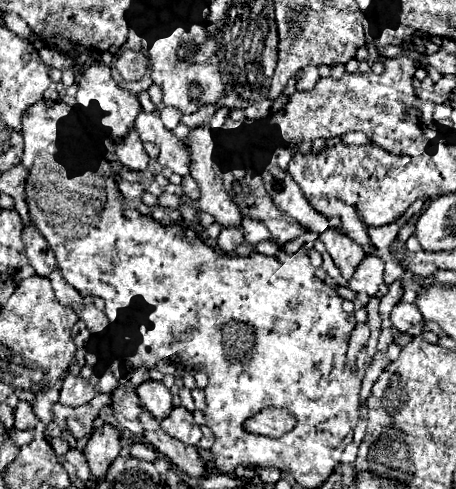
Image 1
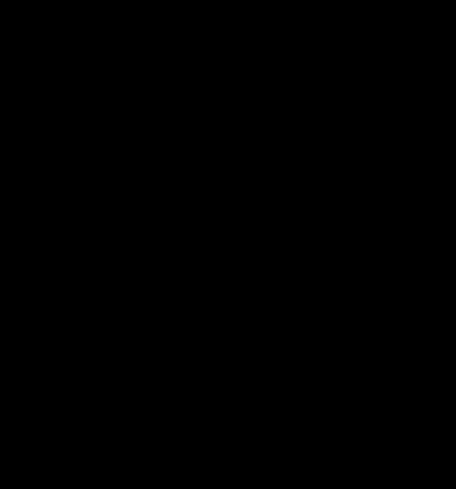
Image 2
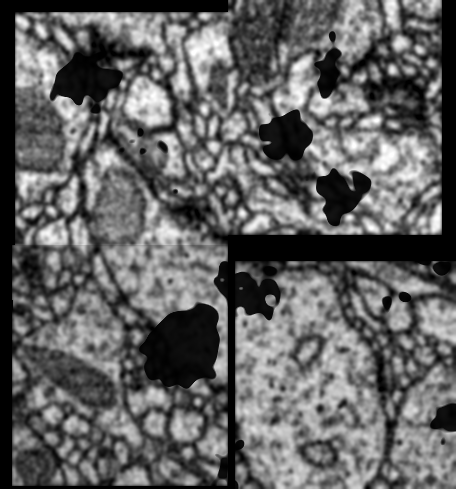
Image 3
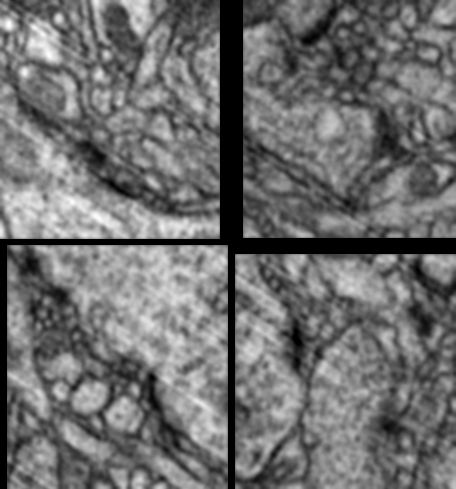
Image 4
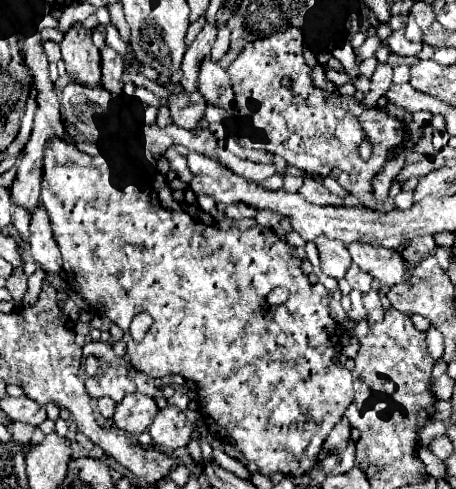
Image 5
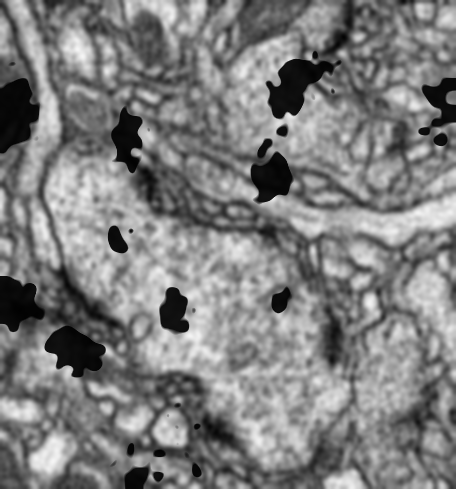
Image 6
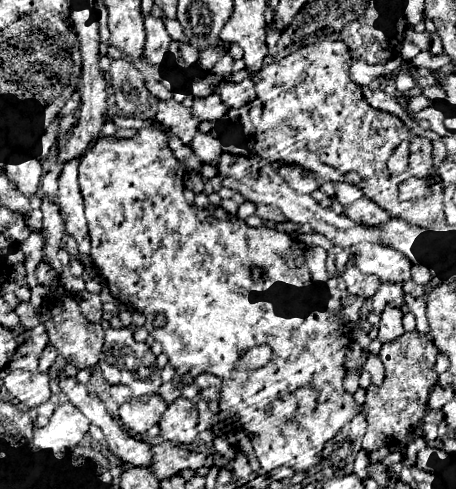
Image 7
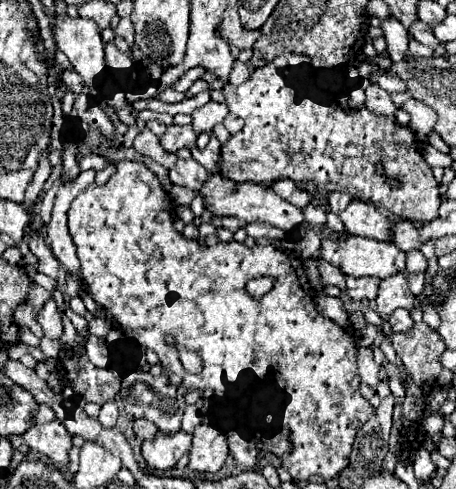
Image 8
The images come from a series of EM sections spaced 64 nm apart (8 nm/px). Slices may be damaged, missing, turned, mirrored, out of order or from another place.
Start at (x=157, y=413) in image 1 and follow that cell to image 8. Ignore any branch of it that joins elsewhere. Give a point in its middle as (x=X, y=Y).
(x=163, y=453)

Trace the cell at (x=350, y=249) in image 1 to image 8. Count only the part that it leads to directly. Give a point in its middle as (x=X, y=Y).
(x=359, y=289)

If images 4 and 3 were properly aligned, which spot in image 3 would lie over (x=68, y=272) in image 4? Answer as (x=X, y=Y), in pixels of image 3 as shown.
(x=157, y=307)

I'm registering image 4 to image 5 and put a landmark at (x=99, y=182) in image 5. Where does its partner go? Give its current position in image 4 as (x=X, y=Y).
(x=52, y=161)

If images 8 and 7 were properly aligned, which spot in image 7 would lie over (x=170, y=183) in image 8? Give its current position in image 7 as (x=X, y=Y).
(x=185, y=154)

